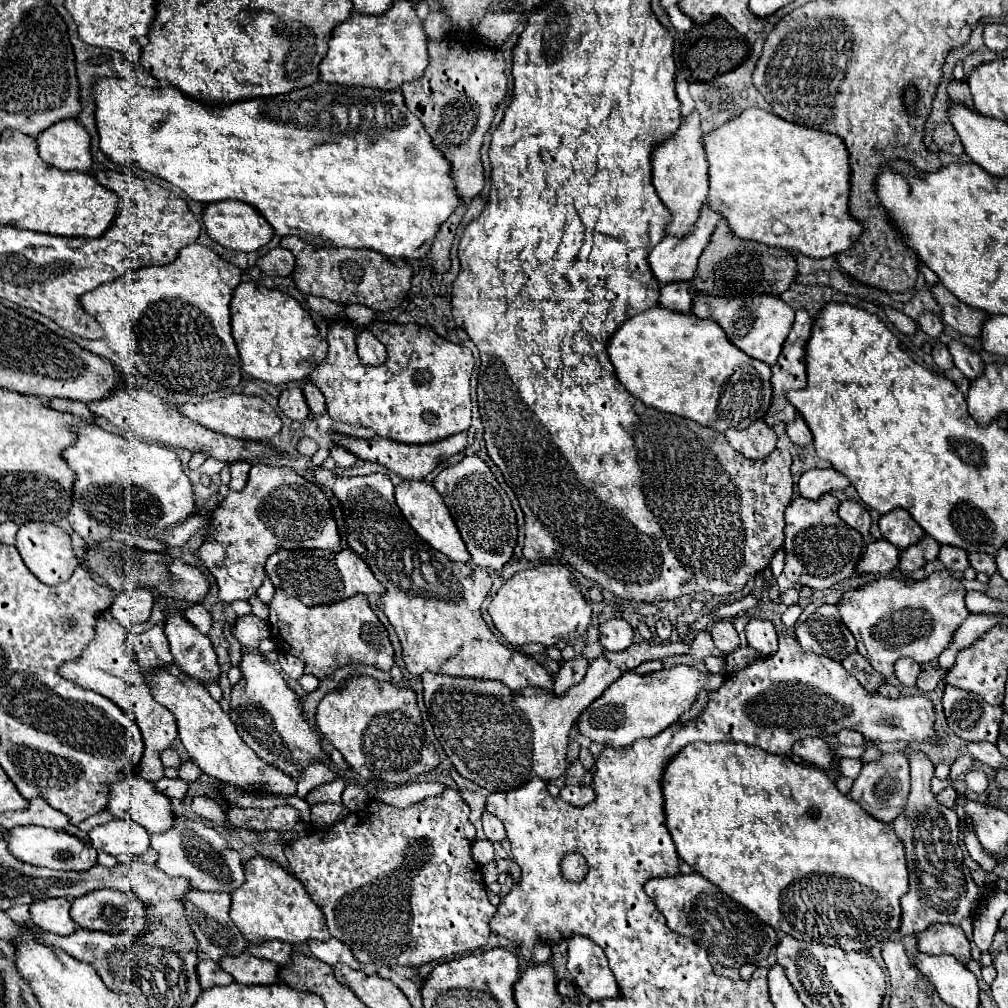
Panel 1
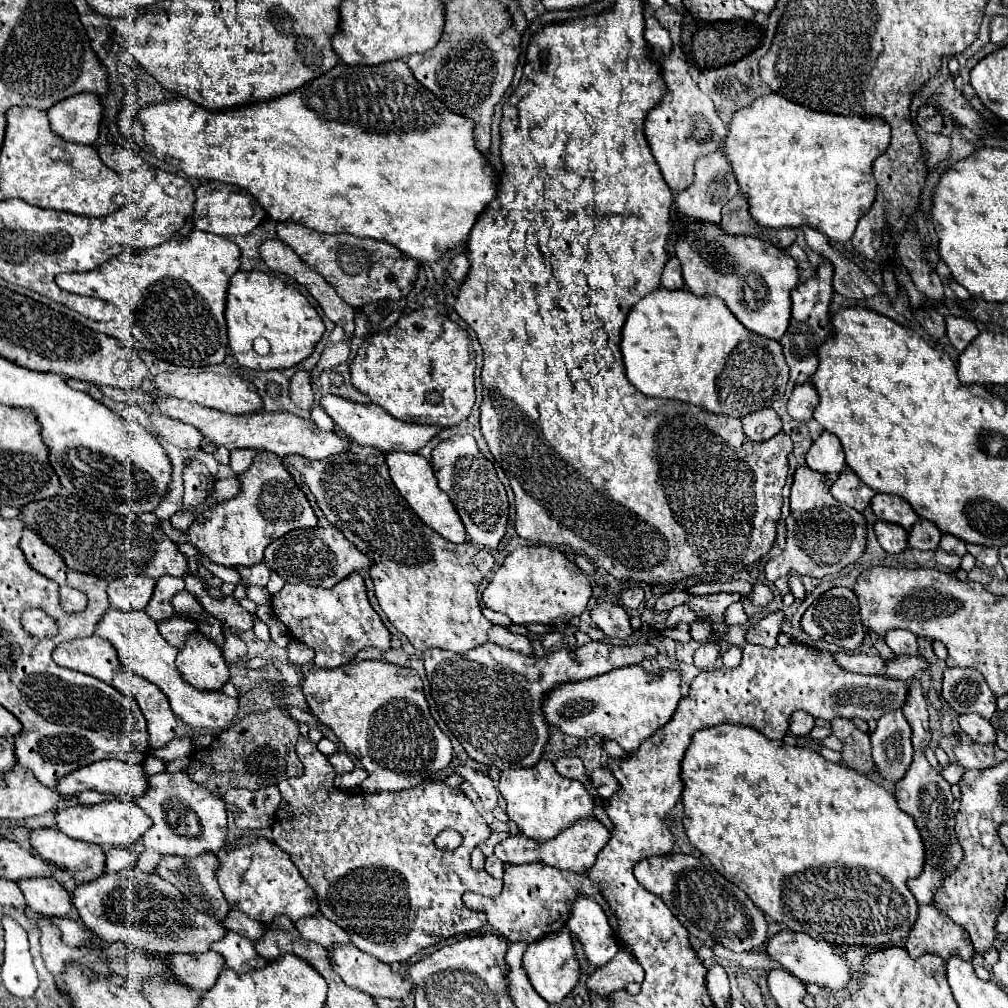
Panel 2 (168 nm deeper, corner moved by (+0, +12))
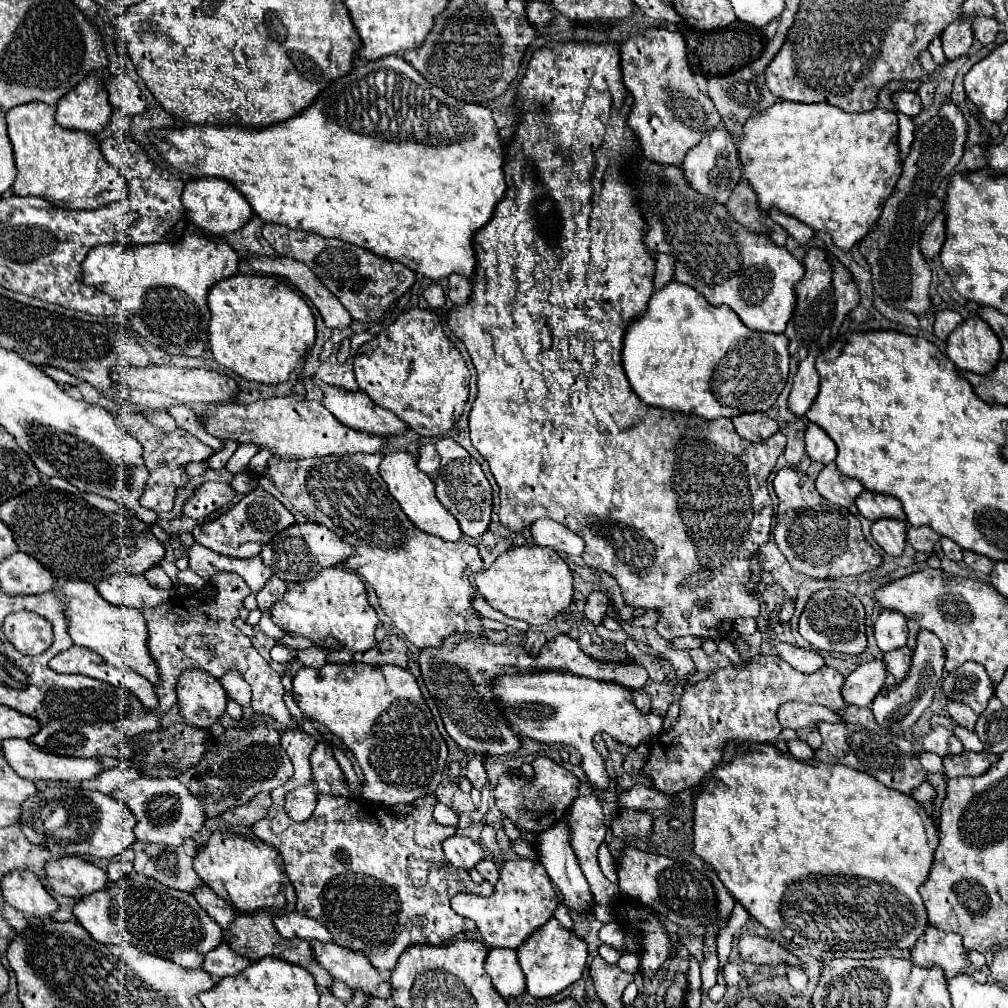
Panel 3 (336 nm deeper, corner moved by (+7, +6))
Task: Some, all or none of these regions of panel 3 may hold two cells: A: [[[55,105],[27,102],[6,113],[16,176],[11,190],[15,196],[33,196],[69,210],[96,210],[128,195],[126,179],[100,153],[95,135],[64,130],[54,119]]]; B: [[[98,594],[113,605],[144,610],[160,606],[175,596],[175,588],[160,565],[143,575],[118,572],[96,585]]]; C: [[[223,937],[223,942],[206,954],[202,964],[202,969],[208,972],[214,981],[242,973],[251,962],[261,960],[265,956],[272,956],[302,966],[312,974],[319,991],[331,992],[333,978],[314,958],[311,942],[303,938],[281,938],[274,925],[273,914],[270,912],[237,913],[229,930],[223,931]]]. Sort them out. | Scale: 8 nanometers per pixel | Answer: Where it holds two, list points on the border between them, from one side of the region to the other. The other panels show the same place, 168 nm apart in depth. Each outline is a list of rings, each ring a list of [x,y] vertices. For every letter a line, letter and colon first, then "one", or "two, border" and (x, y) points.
A: one
B: two, border (143, 574), (155, 587), (173, 588)
C: two, border (224, 940), (237, 953), (243, 955), (250, 962)

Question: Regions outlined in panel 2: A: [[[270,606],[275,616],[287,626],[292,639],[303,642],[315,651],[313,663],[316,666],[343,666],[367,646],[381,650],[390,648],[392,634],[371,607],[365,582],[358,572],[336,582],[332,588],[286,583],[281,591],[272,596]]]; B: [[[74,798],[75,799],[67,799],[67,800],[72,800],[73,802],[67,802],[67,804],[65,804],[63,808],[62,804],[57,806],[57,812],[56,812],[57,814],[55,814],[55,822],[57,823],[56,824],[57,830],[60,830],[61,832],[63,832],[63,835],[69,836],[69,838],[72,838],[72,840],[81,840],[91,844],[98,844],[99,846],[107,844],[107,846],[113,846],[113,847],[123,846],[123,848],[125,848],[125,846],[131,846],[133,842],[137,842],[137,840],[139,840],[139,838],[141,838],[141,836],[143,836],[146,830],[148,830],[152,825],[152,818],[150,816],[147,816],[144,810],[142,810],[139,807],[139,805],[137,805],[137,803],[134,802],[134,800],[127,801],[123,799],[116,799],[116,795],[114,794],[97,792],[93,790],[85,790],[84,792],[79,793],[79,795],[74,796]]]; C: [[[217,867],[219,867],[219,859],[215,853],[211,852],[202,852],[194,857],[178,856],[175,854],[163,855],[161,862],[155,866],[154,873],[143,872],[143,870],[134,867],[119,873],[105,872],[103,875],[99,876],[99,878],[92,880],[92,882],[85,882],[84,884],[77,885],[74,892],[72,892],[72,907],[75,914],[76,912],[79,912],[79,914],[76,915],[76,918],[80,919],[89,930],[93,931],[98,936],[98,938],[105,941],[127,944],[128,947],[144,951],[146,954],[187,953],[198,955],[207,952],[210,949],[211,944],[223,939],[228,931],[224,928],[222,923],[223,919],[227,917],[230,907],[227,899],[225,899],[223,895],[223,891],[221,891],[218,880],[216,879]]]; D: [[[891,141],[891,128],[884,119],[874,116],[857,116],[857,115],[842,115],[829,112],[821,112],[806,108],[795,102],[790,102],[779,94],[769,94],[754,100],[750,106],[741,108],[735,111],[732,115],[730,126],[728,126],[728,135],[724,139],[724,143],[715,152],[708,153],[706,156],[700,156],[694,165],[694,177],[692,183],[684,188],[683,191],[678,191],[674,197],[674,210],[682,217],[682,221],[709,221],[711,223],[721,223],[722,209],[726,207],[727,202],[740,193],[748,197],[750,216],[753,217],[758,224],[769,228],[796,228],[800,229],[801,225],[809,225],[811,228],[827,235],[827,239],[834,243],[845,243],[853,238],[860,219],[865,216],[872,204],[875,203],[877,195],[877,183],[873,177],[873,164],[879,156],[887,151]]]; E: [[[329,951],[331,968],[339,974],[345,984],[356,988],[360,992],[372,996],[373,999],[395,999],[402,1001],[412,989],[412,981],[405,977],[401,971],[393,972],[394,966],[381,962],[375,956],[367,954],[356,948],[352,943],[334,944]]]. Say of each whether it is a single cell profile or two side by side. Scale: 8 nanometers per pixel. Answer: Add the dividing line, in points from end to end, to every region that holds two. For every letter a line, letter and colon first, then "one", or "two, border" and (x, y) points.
A: one
B: two, border (74, 799), (85, 804), (115, 799)
C: two, border (154, 873), (172, 883), (193, 907), (209, 913), (221, 923)
D: two, border (721, 146), (734, 171), (740, 192)
E: one

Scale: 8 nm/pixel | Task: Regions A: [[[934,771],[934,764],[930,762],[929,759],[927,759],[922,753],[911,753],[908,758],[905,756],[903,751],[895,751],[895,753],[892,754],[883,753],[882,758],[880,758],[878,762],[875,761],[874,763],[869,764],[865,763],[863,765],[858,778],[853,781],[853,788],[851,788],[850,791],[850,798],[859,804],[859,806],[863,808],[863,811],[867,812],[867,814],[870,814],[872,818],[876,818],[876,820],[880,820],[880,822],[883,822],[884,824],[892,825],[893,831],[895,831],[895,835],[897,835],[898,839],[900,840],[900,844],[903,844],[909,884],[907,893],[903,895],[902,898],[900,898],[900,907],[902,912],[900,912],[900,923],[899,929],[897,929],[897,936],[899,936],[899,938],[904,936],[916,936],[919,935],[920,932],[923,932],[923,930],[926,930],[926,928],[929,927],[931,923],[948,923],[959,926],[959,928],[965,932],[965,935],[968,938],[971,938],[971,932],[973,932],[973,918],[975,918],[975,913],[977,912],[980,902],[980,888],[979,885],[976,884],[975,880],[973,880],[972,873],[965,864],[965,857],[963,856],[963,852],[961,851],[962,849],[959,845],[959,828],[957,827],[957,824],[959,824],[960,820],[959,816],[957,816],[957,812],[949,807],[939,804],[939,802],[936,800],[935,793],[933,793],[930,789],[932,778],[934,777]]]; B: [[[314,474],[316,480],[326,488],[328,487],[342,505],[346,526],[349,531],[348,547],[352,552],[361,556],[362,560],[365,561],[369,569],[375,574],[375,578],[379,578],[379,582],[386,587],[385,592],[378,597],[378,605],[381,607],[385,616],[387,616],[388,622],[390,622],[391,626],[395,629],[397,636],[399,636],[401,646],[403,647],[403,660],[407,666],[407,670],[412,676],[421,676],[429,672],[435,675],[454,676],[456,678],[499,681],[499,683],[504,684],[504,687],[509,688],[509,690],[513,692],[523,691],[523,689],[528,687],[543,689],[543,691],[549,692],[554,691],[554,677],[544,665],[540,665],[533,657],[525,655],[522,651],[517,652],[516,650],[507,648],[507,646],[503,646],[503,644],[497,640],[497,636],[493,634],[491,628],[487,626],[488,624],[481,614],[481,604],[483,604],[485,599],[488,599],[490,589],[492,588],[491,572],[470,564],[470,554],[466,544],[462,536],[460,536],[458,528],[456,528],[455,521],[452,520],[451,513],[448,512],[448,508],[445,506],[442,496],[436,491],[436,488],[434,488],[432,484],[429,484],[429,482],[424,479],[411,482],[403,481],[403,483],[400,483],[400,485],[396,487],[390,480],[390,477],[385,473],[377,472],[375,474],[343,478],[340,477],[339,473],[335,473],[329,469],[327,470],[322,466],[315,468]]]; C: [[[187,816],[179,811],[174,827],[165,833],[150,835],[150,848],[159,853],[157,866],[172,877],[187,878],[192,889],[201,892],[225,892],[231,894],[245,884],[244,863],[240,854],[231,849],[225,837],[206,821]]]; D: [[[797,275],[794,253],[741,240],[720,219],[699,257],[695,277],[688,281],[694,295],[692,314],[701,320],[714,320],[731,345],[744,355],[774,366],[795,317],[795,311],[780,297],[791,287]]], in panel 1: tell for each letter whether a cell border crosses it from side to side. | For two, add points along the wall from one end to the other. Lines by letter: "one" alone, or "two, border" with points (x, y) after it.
A: two, border (908, 758), (910, 788), (903, 808), (892, 824)
B: two, border (396, 487), (393, 491), (396, 505), (412, 529), (426, 543), (453, 561), (469, 564)
C: one
D: two, border (694, 295), (707, 294), (741, 299), (761, 294), (779, 297)

